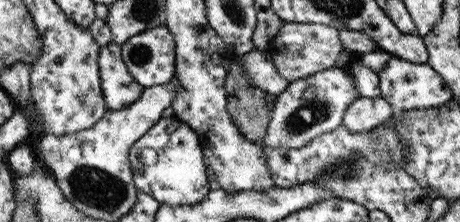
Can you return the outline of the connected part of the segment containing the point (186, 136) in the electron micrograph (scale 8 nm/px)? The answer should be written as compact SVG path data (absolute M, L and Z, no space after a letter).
M176 116L162 117L138 146L132 146L129 158L133 170L138 170L138 192L144 191L160 204L196 206L209 197L212 186L200 135Z

